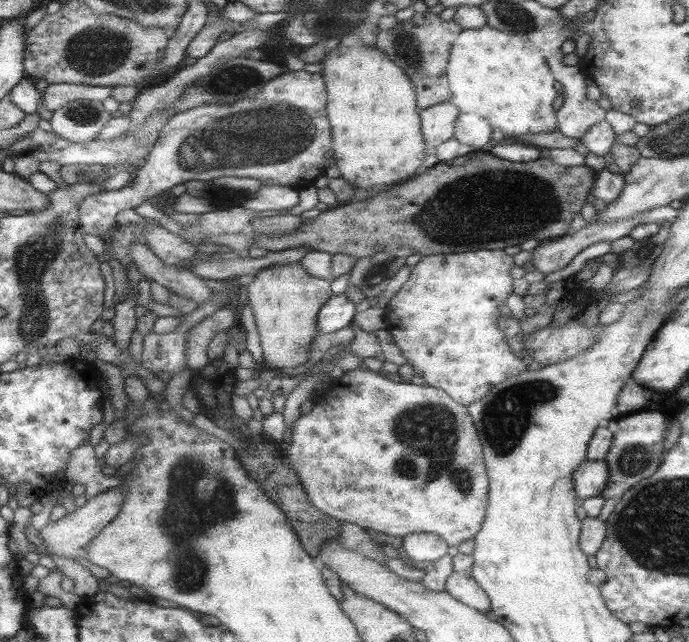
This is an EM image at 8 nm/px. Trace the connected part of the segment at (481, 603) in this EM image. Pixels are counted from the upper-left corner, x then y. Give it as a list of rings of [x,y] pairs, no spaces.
[[[451,572],[444,583],[444,591],[457,602],[470,606],[480,613],[488,612],[490,602],[487,595],[479,589],[473,580],[463,573]]]

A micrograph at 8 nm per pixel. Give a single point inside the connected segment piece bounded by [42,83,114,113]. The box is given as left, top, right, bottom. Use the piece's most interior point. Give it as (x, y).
(55, 96)

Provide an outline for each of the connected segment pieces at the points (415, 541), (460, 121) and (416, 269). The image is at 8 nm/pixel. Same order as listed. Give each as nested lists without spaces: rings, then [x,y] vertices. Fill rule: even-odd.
[[[416,532],[406,534],[402,538],[399,551],[408,561],[423,562],[423,560],[427,560],[432,563],[446,553],[447,547],[445,541],[436,534]]]
[[[461,113],[455,119],[453,138],[461,144],[471,146],[472,150],[481,150],[489,142],[491,127],[486,120],[474,113]]]
[[[475,250],[459,254],[422,256],[409,268],[408,279],[384,306],[385,326],[401,356],[427,386],[442,390],[453,402],[466,407],[479,400],[494,384],[526,370],[498,329],[499,305],[513,292],[509,275],[512,256],[500,250]]]

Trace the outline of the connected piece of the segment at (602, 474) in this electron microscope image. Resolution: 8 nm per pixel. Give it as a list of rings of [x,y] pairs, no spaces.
[[[584,461],[571,475],[577,498],[599,497],[607,483],[607,466],[603,461]]]

